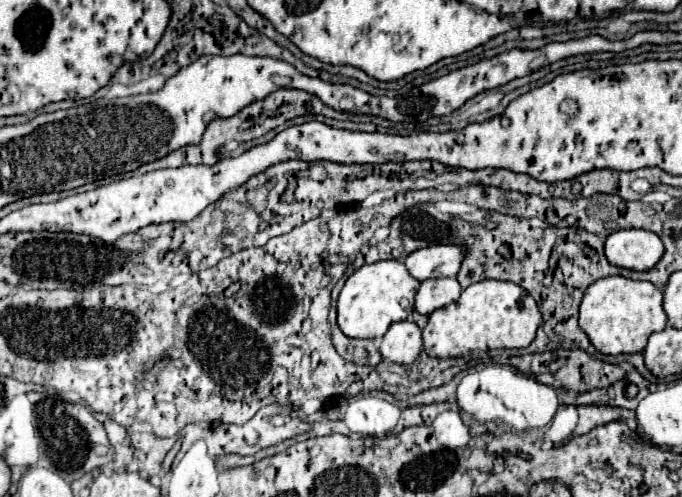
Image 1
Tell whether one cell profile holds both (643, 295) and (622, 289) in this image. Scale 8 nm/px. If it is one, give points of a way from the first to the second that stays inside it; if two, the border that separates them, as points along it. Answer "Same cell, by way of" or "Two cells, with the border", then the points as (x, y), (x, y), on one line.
Same cell, by way of (635, 299)

